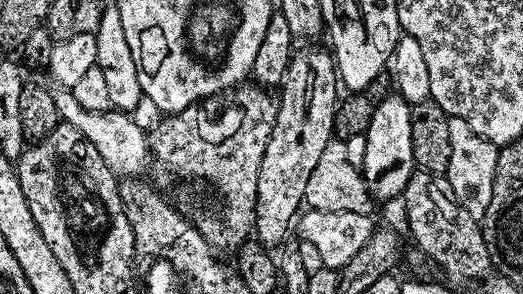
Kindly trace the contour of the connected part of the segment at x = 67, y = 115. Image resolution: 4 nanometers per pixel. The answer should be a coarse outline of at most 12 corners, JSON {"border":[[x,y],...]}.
{"border":[[51,88],[63,122],[98,149],[113,173],[143,176],[150,139],[131,114],[84,109]]}

